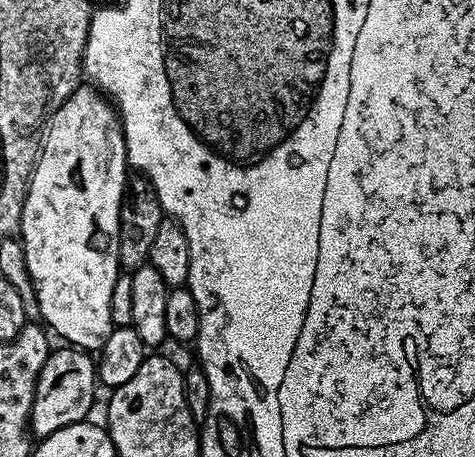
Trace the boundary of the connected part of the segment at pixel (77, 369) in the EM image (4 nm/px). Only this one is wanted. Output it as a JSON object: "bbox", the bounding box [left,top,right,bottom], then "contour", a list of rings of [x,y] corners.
{"bbox":[31,347,98,438],"contour":[[[75,347],[53,348],[40,372],[32,404],[31,430],[37,438],[48,437],[62,427],[85,420],[98,390],[98,365],[91,352]]]}

